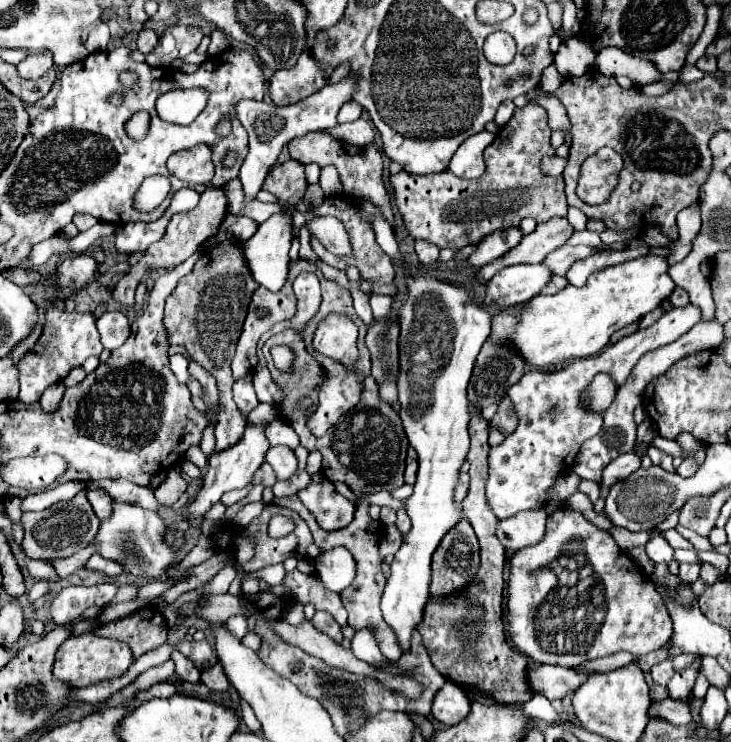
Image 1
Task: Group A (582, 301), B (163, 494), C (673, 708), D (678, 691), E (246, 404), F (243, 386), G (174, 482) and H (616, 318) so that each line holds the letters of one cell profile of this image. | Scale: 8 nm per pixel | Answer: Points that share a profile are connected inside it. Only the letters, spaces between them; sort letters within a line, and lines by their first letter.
A H
B G
C
D
E F

